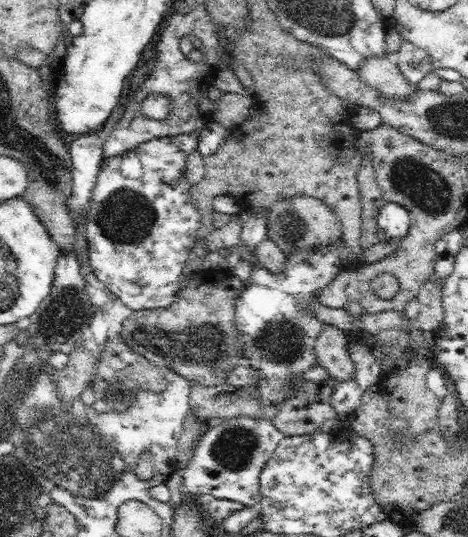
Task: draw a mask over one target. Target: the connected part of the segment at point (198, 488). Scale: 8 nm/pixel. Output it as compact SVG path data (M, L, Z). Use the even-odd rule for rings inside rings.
M238 416L231 419L218 421L217 425L203 425L203 434L191 451L189 464L180 471L183 477L181 490L190 495L200 496L209 493L217 499L230 499L238 501L244 506L256 507L261 499L260 476L263 467L268 463L271 454L277 450L279 443L284 439L283 434L275 428L271 419L249 418Z

